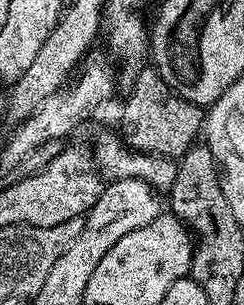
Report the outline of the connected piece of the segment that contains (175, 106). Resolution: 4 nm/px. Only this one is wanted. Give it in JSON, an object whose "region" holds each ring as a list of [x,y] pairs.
{"region":[[[148,66],[133,82],[133,89],[129,92],[129,97],[125,100],[125,109],[121,112],[121,128],[119,135],[134,152],[149,152],[153,156],[167,156],[170,158],[180,158],[184,156],[187,149],[194,147],[198,143],[203,132],[203,112],[196,104],[192,104],[187,98],[183,98],[157,72],[156,67]]]}

